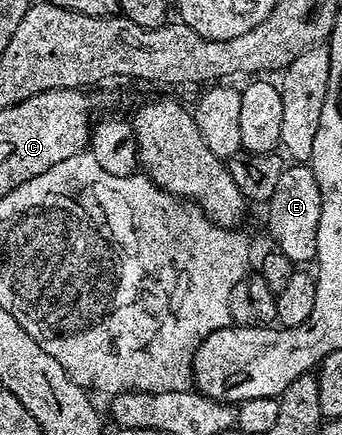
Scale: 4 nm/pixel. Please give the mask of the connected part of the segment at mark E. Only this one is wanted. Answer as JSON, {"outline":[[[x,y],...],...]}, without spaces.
{"outline":[[[291,164],[284,169],[281,181],[277,183],[277,192],[273,192],[270,202],[266,203],[267,226],[271,229],[274,249],[289,256],[296,264],[315,262],[317,252],[317,224],[321,224],[321,192],[317,176],[310,165]]]}

